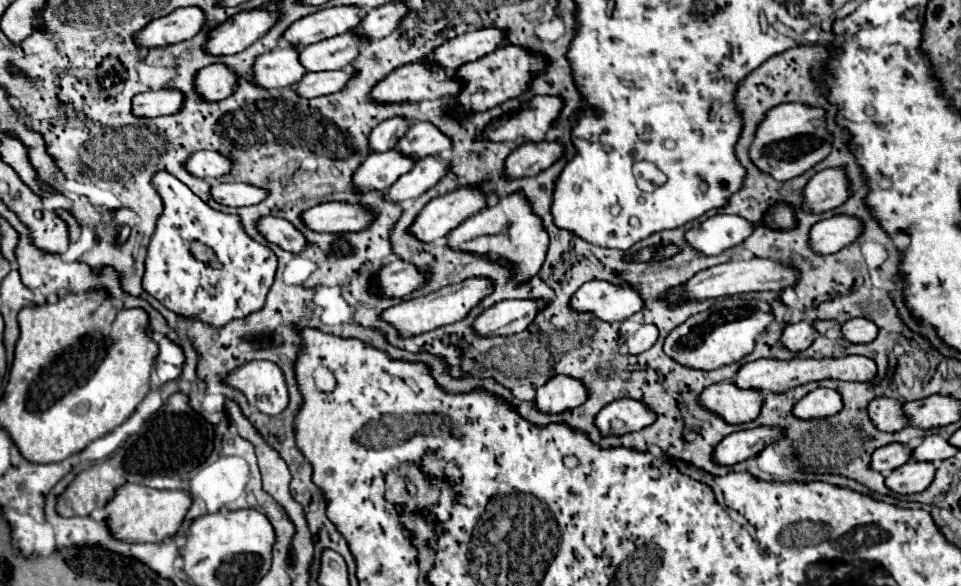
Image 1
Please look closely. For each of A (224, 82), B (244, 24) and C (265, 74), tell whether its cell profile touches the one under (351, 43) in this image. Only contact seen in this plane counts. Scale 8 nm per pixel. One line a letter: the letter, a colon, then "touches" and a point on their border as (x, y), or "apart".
A: apart
B: apart
C: touches (300, 62)

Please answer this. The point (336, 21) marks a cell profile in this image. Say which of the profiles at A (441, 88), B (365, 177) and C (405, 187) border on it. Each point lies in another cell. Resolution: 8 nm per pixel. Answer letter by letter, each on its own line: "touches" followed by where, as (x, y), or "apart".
A: apart
B: apart
C: apart

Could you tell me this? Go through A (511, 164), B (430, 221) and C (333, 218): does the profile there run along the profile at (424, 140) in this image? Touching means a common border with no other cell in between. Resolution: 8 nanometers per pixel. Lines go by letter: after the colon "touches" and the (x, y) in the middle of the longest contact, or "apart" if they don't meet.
A: apart
B: apart
C: apart

